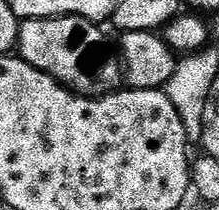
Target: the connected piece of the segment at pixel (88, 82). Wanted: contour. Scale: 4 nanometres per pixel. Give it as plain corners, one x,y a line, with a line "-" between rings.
31,18
22,21
17,50
19,56
27,64
47,72
56,82
67,87
75,94
87,98
101,98
104,94
116,94
125,82
125,64
121,60
118,47
109,43
102,27
86,18

